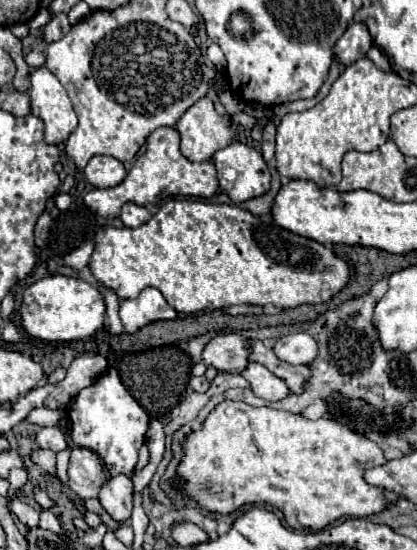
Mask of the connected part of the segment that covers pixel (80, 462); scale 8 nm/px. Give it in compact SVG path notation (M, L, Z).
M74 448L68 464L68 488L74 490L82 500L98 498L104 480L106 472L100 458L92 450Z

